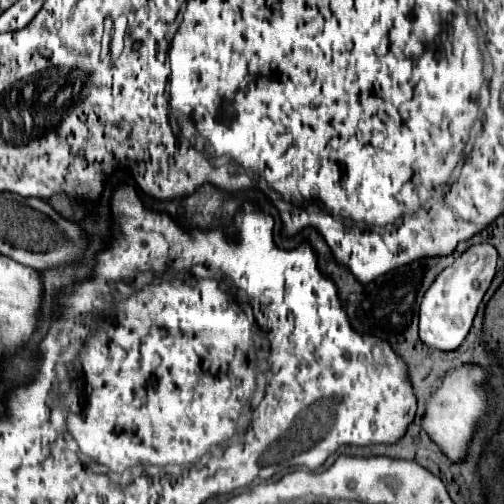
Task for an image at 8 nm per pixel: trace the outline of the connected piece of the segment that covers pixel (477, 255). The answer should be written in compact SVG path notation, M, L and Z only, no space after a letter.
M472 245L468 247L450 267L446 267L434 285L426 291L420 307L420 339L442 351L454 351L466 339L472 321L476 317L478 305L496 273L498 253L492 245Z

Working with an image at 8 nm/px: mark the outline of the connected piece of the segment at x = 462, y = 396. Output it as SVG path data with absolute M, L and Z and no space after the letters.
M478 367L454 369L454 371L448 371L446 377L442 379L438 393L428 397L422 427L430 435L430 439L434 439L440 445L440 449L448 455L450 461L458 461L464 455L466 443L472 437L472 429L476 421L488 409L488 401L486 401L488 395L486 395L486 389L482 387L484 379L486 375Z

